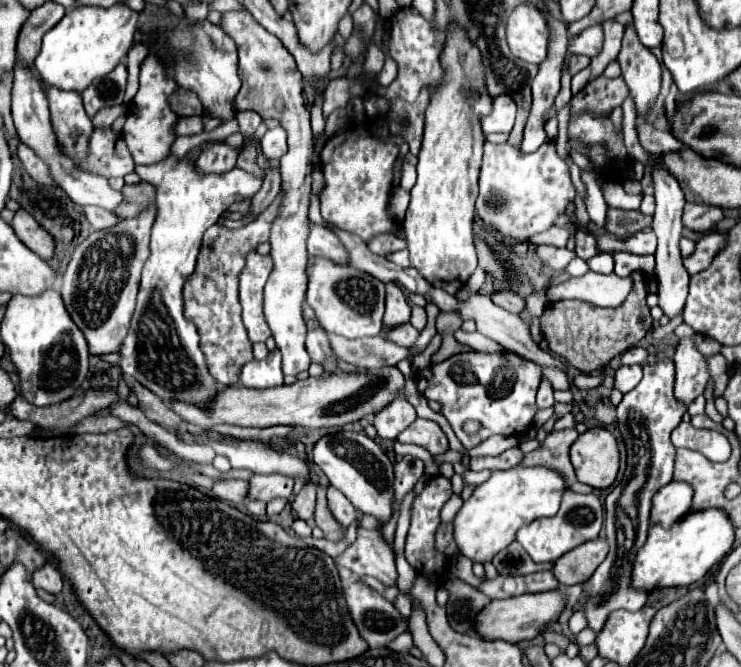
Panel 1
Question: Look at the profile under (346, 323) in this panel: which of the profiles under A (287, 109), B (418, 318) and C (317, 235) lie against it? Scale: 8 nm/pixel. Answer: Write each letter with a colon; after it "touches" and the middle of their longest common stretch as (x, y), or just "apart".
A: touches (307, 280)
B: apart
C: touches (328, 258)

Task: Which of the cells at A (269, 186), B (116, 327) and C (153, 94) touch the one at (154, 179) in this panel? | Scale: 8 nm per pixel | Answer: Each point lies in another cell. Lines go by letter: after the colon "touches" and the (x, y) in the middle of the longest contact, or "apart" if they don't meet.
A: touches (258, 190)
B: touches (140, 275)
C: touches (154, 162)

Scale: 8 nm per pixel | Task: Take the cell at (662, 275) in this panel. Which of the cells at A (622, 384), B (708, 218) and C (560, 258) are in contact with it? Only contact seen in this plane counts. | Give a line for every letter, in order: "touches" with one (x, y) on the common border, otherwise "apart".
A: apart
B: touches (682, 214)
C: apart

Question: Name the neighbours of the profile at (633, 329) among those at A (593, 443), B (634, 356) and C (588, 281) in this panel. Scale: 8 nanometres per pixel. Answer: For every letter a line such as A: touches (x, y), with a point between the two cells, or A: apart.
A: apart
B: touches (629, 348)
C: touches (594, 304)

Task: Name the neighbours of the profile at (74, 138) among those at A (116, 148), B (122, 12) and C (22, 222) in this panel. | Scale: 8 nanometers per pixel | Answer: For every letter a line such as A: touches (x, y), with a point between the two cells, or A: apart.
A: touches (88, 147)
B: touches (65, 89)
C: apart

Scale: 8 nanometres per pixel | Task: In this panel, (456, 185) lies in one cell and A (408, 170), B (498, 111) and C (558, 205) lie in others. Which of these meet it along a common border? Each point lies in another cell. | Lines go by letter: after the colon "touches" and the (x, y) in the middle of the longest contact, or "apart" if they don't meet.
A: touches (416, 178)
B: touches (485, 115)
C: touches (478, 179)

